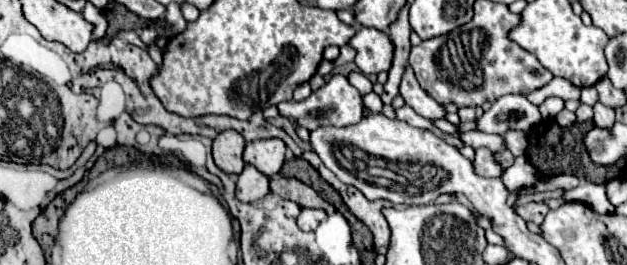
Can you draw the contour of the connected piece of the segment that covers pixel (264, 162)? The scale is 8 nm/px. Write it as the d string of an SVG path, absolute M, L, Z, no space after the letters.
M259 139L245 145L245 163L257 167L261 173L273 177L281 171L285 161L285 143L281 139Z

